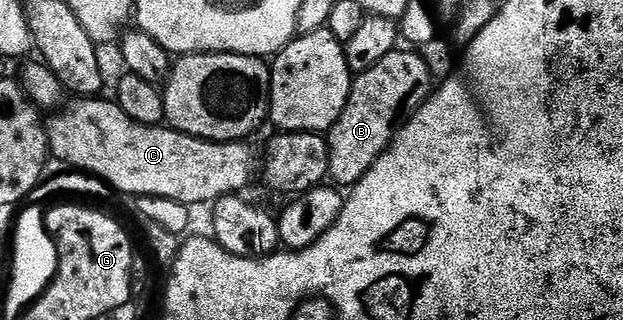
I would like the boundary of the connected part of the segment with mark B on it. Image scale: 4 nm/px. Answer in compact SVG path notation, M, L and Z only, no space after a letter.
M396 50L385 54L385 58L381 58L381 62L377 62L368 72L360 72L354 77L340 114L325 136L326 171L331 180L336 180L332 180L336 185L353 185L371 168L390 143L393 129L400 119L399 111L410 96L415 102L427 98L433 84L431 72L422 55L413 50L407 51L411 52Z

